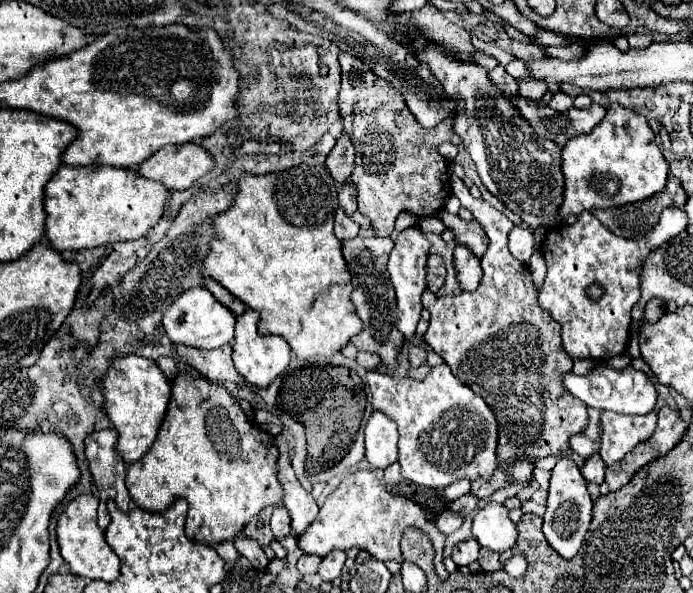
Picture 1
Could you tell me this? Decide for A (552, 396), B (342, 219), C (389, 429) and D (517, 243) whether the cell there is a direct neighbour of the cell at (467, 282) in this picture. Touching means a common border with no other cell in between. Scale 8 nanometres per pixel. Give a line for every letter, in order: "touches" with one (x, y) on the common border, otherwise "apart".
A: touches (480, 280)
B: apart
C: apart
D: apart

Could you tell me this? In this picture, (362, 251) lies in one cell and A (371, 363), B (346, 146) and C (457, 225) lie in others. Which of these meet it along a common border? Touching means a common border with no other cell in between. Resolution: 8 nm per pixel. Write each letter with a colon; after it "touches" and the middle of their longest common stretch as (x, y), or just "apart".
A: touches (372, 352)
B: apart
C: apart

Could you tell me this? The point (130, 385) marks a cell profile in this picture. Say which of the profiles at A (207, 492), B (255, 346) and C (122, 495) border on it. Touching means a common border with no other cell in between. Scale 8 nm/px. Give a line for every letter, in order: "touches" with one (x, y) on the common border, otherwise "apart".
A: touches (158, 428)
B: apart
C: touches (116, 450)

